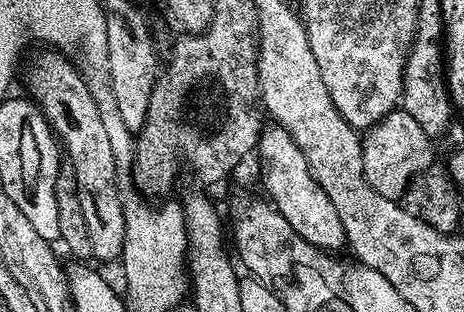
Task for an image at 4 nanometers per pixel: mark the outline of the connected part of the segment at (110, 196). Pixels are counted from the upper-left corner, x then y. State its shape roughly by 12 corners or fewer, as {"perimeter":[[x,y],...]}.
{"perimeter":[[71,57],[28,84],[72,171],[92,258],[124,252],[116,157]]}

